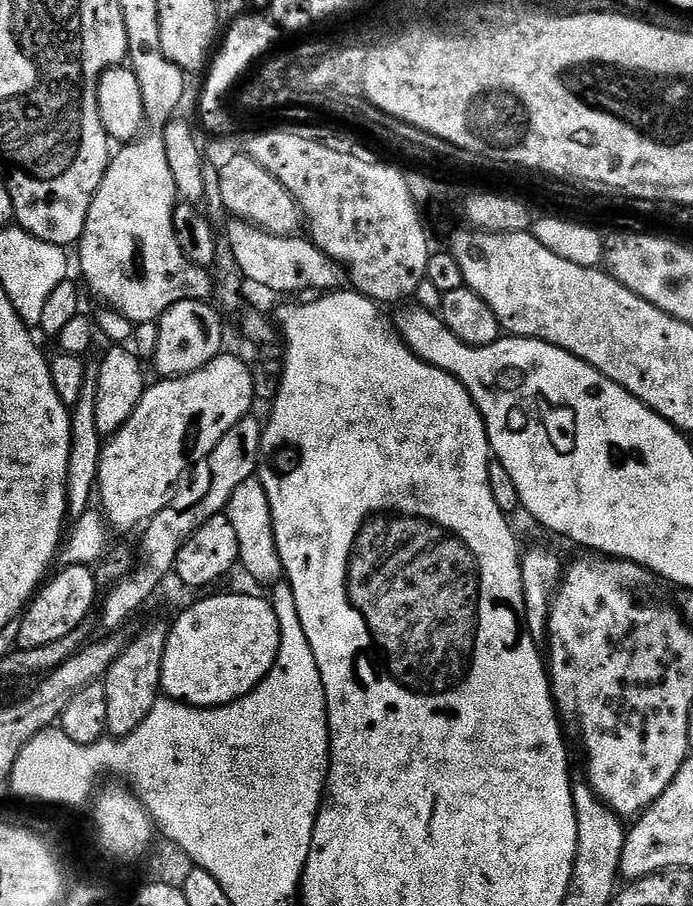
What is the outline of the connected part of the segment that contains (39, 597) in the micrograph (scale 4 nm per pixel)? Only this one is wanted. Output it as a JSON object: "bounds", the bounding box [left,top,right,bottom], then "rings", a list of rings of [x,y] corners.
{"bounds":[16,564,96,649],"rings":[[[74,564],[61,569],[56,577],[53,575],[37,591],[26,611],[19,617],[20,629],[16,636],[20,639],[21,649],[50,646],[50,642],[58,642],[73,635],[77,631],[75,628],[87,618],[96,600],[96,576],[92,573],[93,569],[87,564]]]}

